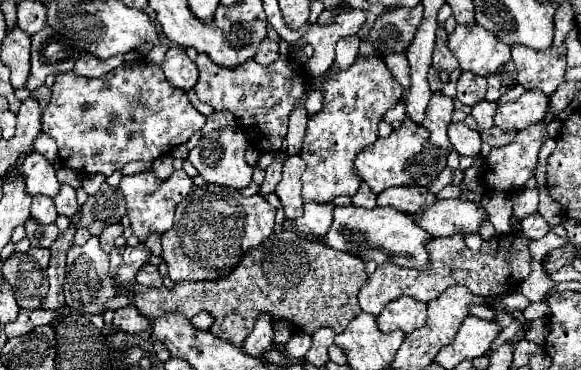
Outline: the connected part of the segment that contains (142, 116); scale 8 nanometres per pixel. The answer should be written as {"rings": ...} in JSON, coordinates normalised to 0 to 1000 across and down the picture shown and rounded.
{"rings":[[[238,168],[224,184],[207,178],[176,211],[134,205],[127,195],[100,200],[90,232],[90,265],[72,308],[72,357],[86,362],[100,389],[103,432],[138,470],[179,470],[207,459],[217,438],[248,432],[262,438],[282,416],[293,416],[303,395],[317,389],[327,368],[351,346],[355,319],[330,286],[320,243],[296,238],[279,205],[275,178],[255,178]]]}

